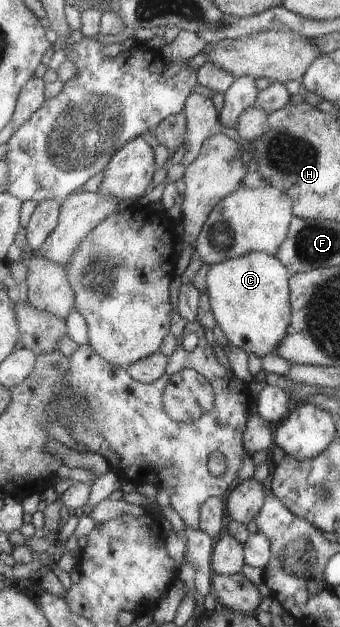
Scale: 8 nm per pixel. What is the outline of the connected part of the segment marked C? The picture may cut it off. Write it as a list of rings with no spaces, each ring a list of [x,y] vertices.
[[[259,251],[212,264],[205,276],[206,293],[215,322],[233,346],[260,358],[275,351],[290,326],[291,272],[275,255]]]

